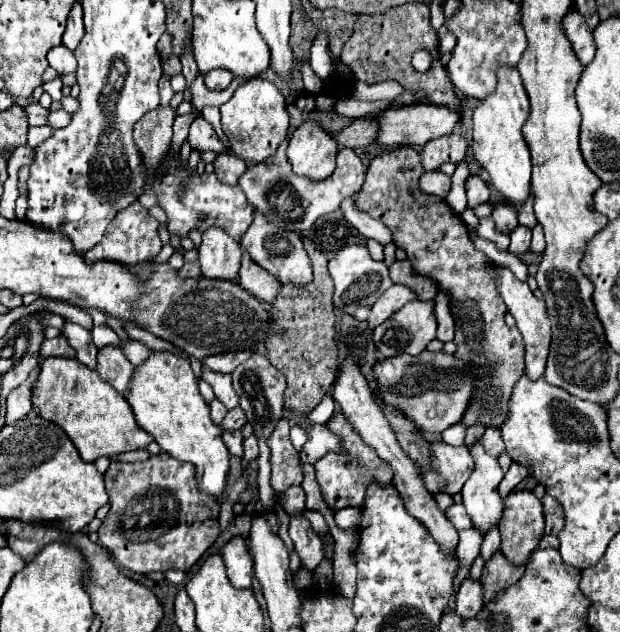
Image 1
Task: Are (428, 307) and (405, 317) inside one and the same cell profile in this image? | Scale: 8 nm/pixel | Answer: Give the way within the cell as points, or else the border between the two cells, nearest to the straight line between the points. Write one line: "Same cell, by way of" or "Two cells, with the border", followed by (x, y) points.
Same cell, by way of (415, 307)

